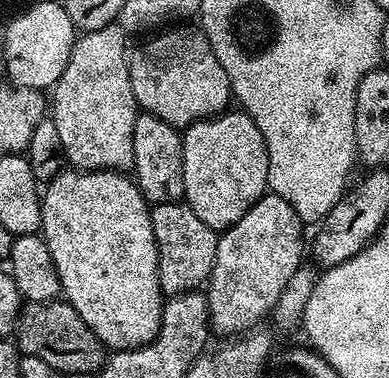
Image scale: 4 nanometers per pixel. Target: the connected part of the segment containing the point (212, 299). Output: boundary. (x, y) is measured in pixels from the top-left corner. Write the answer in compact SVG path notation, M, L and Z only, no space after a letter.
M265 194L245 214L245 218L241 218L241 222L237 222L219 236L211 279L205 288L209 324L214 331L216 328L217 331L224 332L227 338L246 333L258 325L255 324L258 320L266 318L267 311L270 313L276 307L281 298L281 290L285 290L289 278L293 278L299 265L304 263L303 228L305 228L304 221L300 220L293 206L285 202L285 198Z

